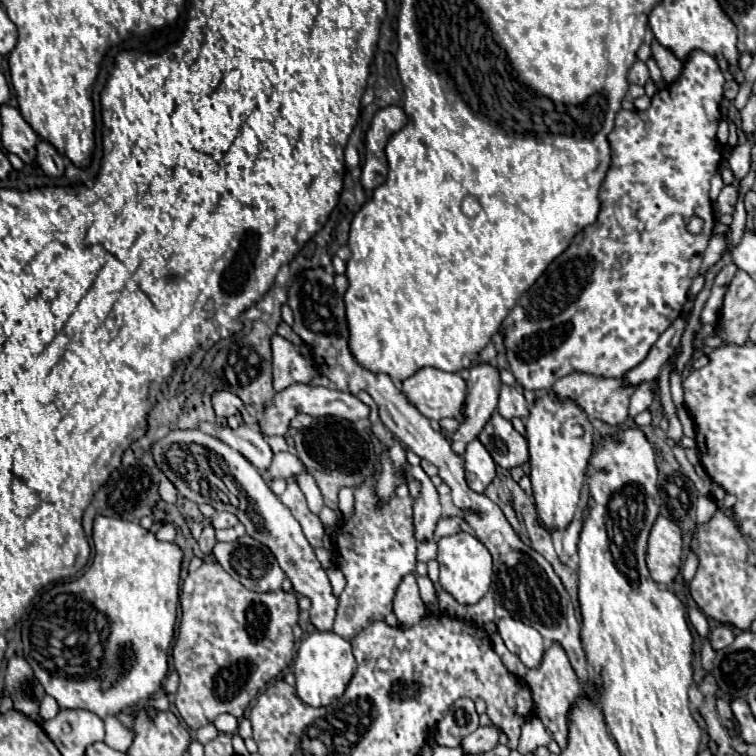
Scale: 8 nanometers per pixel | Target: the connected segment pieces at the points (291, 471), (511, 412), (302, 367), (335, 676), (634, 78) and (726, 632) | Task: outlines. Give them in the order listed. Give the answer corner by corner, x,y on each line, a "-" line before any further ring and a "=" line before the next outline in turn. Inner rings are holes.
281,451
273,455
273,465
269,467
269,477
267,481
273,481
277,477
285,479
287,483
297,483
297,473
301,473
301,469
305,469
305,465
301,465
301,459
295,457
293,453
=
501,385
497,411
499,411
505,419
519,417
519,419
525,421
525,419
529,417
529,409
527,409
525,397
523,397
523,391
521,391
521,389
515,389
515,387
509,387
509,385
=
273,335
271,351
275,391
283,391
293,383
311,383
311,379
317,375
313,361
301,357
297,347
291,341
285,341
281,335
=
315,631
297,647
295,657
295,677
297,677
297,693
301,701
305,701
311,707
327,707
335,703
347,689
353,673
357,671
357,661
351,651
351,643
339,637
333,631
=
637,59
637,61
631,65
629,73
627,73
627,81
629,81
629,83
637,83
637,85
645,85
647,79
649,79
649,71
647,71
647,67
645,67
643,61
=
727,625
715,627
715,629
711,631
711,635
709,635
709,643
711,643
711,647
713,647
715,651
731,645
733,639
735,639
735,635
733,635
733,631
731,631

